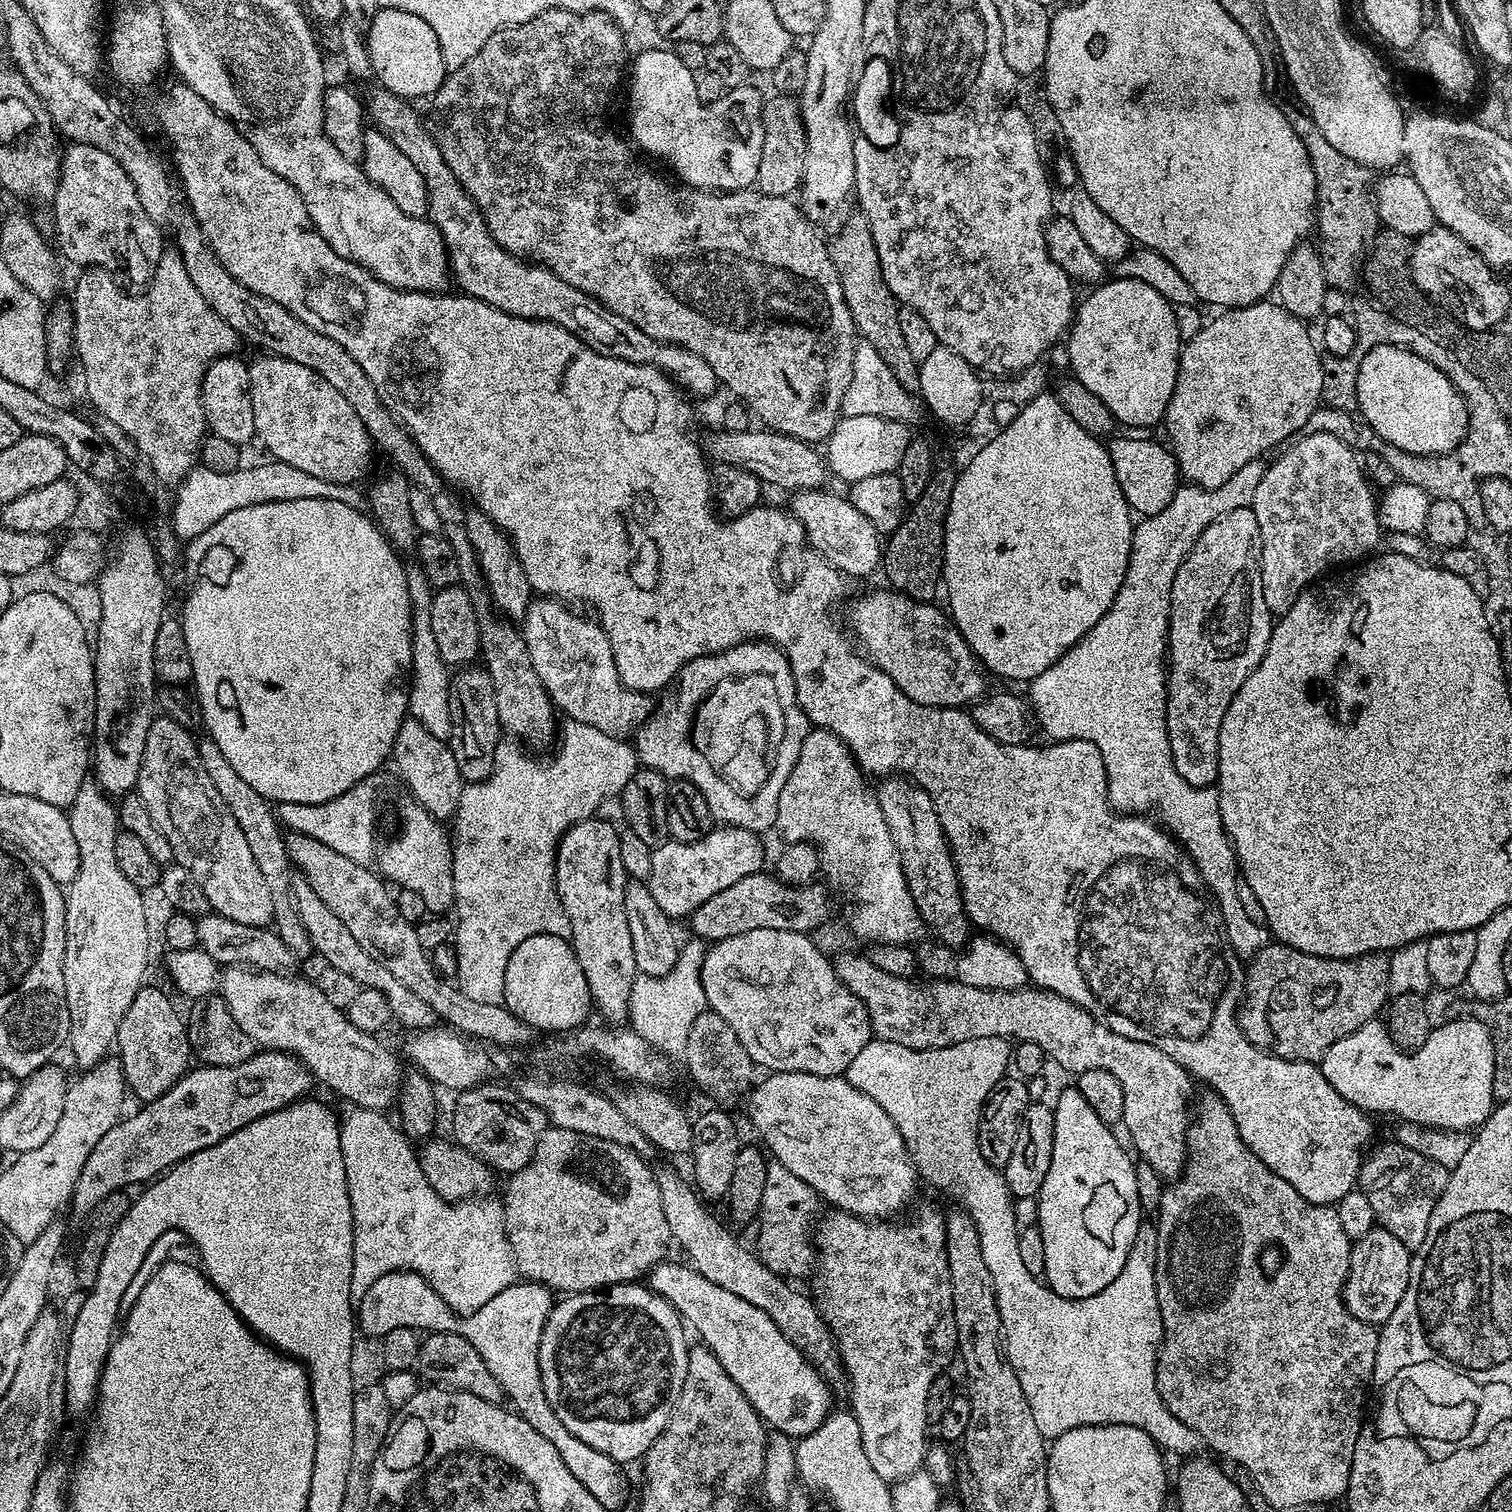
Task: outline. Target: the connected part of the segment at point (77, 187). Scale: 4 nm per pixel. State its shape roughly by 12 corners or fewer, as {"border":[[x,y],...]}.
{"border":[[69,143],[59,255],[147,281],[166,240],[110,154]]}

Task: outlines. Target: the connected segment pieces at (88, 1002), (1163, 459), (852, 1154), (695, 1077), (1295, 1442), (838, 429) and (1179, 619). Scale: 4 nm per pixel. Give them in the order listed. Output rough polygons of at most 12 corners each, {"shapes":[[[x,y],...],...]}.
{"shapes":[[[85,779],[67,809],[67,1047],[113,1051],[145,987],[145,893],[118,870],[118,808]],[[1119,434],[1106,444],[1129,509],[1164,510],[1180,487],[1161,444]],[[843,1076],[747,1093],[775,1163],[888,1222],[918,1177],[890,1114]],[[710,1010],[694,1018],[682,1061],[716,1100],[753,1087],[752,1059]],[[1195,1101],[1158,1394],[1281,1510],[1348,1491],[1353,1241]],[[846,416],[826,441],[833,477],[896,472],[909,425]],[[1251,507],[1202,530],[1174,578],[1174,766],[1217,783],[1218,734],[1262,662]]]}

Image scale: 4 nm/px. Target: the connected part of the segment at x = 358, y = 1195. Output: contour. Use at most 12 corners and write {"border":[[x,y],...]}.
{"border":[[341,1123],[350,1294],[416,1272],[457,1314],[517,1283],[501,1203],[434,1194],[392,1124]]}

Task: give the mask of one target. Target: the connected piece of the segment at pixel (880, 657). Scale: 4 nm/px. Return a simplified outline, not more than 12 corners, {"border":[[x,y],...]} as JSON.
{"border":[[884,588],[847,627],[914,702],[959,709],[985,673],[935,603]]}

